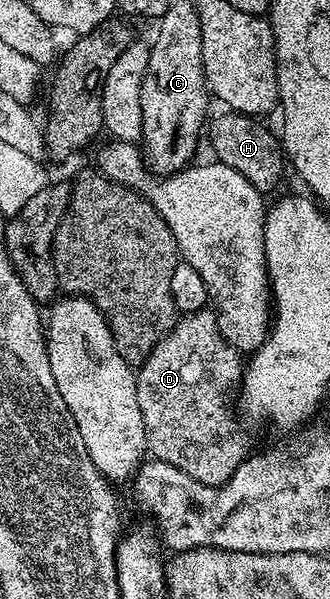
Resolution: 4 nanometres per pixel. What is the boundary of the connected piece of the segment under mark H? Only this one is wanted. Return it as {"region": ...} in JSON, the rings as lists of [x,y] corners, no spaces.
{"region":[[[224,113],[217,120],[210,122],[207,127],[207,143],[213,146],[216,162],[230,166],[236,173],[241,173],[262,193],[276,185],[287,171],[287,156],[283,150],[283,144],[276,134],[273,135],[264,127],[260,118],[252,115],[239,115],[236,113]]]}

